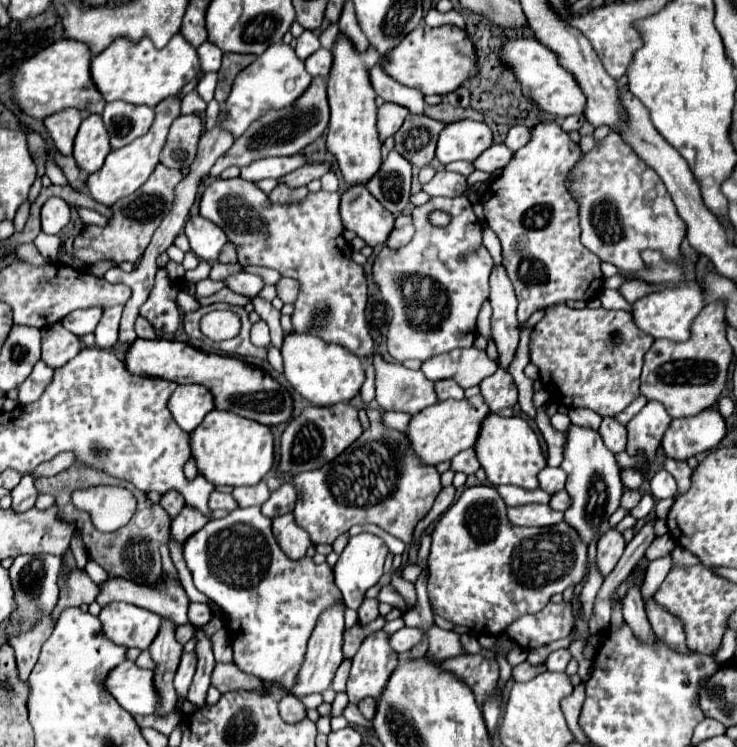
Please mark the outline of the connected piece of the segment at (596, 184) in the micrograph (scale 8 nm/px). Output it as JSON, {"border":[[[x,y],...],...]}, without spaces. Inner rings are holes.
{"border":[[[609,133],[603,143],[583,155],[569,177],[569,187],[581,207],[581,243],[601,261],[613,263],[621,273],[635,275],[647,269],[641,259],[645,249],[661,251],[665,263],[679,259],[687,225],[681,221],[661,177],[617,133]]]}

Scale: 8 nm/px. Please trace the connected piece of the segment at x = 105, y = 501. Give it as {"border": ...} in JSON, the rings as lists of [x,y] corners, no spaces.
{"border":[[[93,485],[73,491],[71,503],[75,509],[91,513],[93,523],[101,531],[115,531],[127,525],[135,513],[135,497],[121,485]]]}

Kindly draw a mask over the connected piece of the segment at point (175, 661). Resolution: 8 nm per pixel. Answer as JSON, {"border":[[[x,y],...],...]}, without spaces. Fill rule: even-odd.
{"border":[[[163,621],[159,637],[149,647],[151,659],[155,661],[155,675],[153,675],[153,685],[159,695],[159,707],[157,715],[165,715],[175,711],[177,707],[177,697],[173,689],[173,677],[181,659],[183,645],[175,641],[175,623]]]}

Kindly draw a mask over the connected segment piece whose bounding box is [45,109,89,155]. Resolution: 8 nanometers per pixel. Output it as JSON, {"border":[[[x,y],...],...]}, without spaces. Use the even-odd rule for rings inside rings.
{"border":[[[63,109],[57,111],[49,117],[45,117],[45,127],[49,131],[49,135],[53,137],[57,149],[63,155],[71,155],[73,153],[73,139],[79,131],[81,121],[87,117],[87,111],[81,109]]]}

